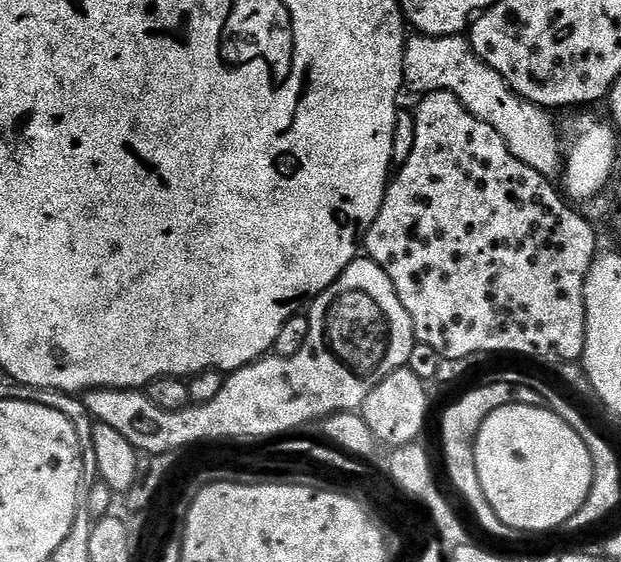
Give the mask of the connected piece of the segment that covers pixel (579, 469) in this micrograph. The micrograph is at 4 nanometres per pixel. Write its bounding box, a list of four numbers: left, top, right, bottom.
[473,403,593,531]

